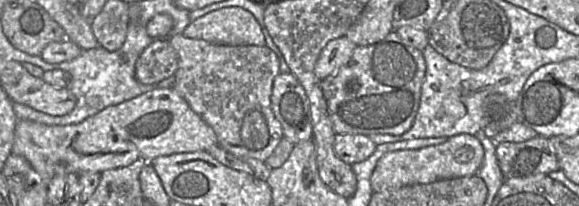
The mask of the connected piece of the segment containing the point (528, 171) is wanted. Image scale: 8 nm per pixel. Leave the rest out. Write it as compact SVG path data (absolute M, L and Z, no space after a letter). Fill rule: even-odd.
M540 135L520 143L500 143L496 147L496 157L504 180L537 174L548 175L560 167L549 139Z

